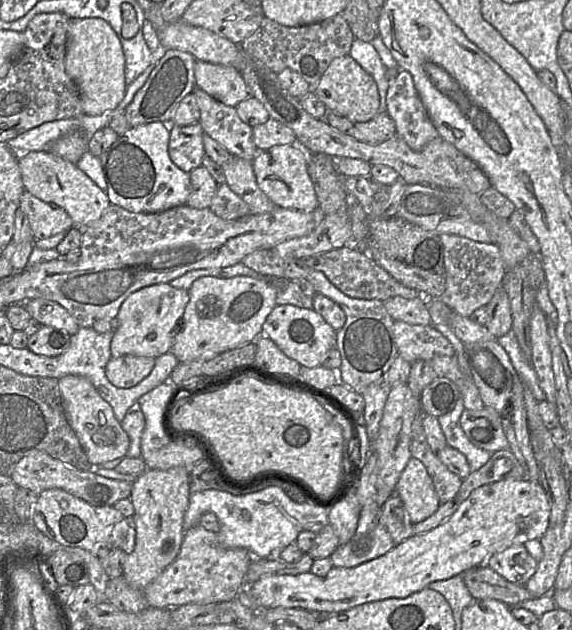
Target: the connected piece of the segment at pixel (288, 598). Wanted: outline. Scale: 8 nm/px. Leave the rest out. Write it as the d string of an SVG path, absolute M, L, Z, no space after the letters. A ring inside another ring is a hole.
M504 479L480 486L459 506L443 524L431 531L412 535L388 553L356 567L333 567L326 575L272 575L248 585L254 605L260 610L276 607L301 608L308 611L338 614L353 607L389 598L406 598L435 581L450 579L485 565L493 554L515 545L540 539L549 527L550 503L542 485L529 479Z

